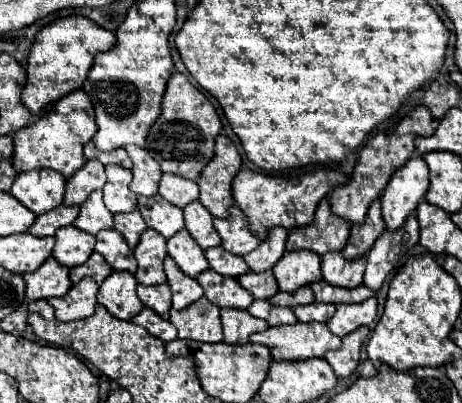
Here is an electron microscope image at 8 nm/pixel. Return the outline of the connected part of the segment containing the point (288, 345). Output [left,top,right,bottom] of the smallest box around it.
[250,324,342,362]

